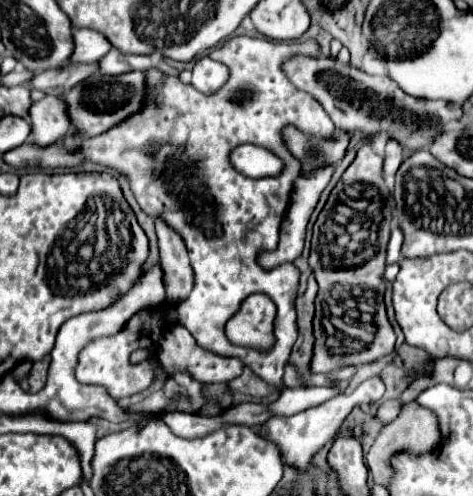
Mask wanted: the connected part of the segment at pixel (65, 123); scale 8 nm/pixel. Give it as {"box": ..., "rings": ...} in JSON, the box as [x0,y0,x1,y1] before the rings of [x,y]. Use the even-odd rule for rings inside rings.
{"box":[29,96,73,146],"rings":[[[45,96],[43,100],[35,102],[29,110],[29,118],[31,118],[31,126],[33,126],[31,140],[39,146],[49,146],[73,130],[73,122],[67,114],[67,104],[59,96]]]}

